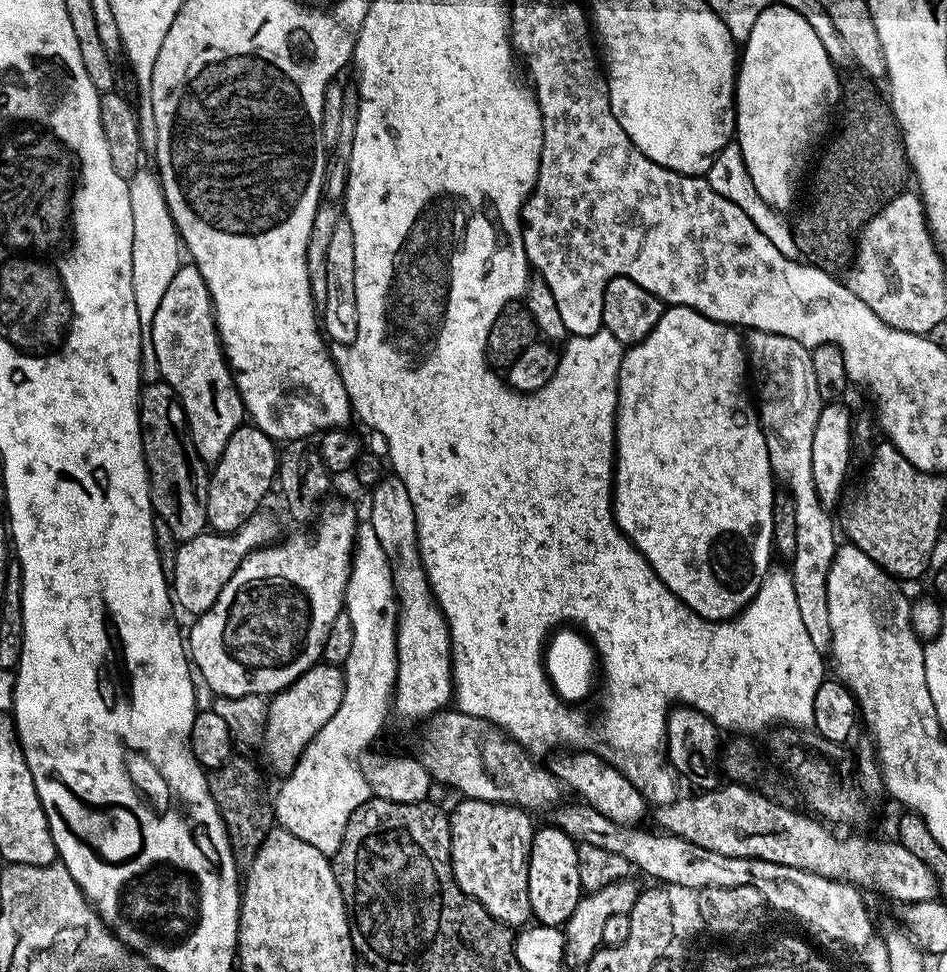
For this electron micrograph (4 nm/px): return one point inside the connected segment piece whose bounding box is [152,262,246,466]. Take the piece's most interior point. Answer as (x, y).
(191, 360)

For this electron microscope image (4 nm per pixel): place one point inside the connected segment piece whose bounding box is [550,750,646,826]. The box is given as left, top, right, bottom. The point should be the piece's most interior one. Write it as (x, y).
(599, 783)

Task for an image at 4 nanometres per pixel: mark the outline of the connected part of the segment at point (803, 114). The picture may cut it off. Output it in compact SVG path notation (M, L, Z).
M778 2L769 3L767 8L761 10L758 14L758 22L754 22L754 30L750 30L747 40L743 41L742 49L747 52L748 60L743 60L736 74L736 99L734 101L736 106L736 131L734 140L735 143L740 145L742 158L746 162L746 170L750 170L750 182L754 182L754 190L758 190L760 197L772 208L785 210L784 208L791 206L792 199L796 196L796 183L802 180L800 164L804 164L804 152L808 152L808 144L812 144L812 140L816 140L816 132L820 132L820 128L827 126L834 109L841 103L842 88L840 92L840 80L836 77L838 69L835 64L830 62L826 49L822 46L818 34L814 34L810 22L806 22L806 18L802 18L802 14L798 14L798 10L787 8Z

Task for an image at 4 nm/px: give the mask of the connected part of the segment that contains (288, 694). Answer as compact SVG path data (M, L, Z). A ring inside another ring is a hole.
M317 662L308 668L288 688L275 693L268 700L268 721L264 731L262 751L272 768L279 774L287 774L300 761L306 746L334 718L334 710L342 706L344 670L335 664Z

